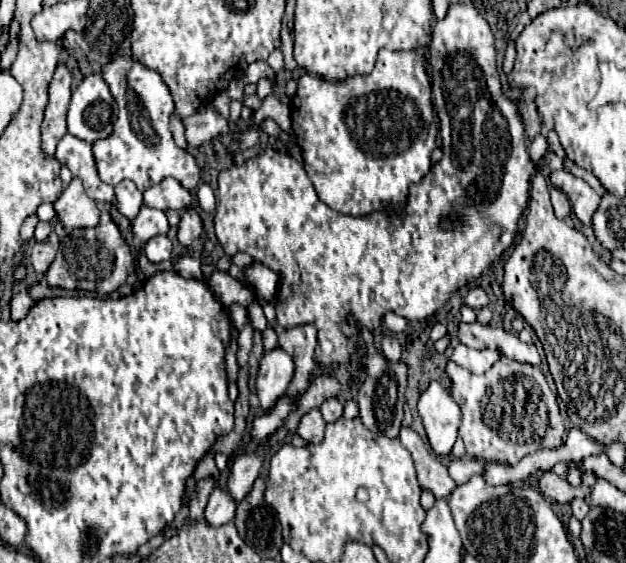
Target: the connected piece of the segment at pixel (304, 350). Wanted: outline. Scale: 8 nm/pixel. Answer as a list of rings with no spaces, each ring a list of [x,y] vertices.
[[[299,325],[293,329],[285,329],[279,335],[279,347],[287,351],[295,361],[295,373],[287,387],[289,395],[305,391],[311,369],[319,369],[313,361],[315,345],[317,345],[317,329],[313,325]]]

